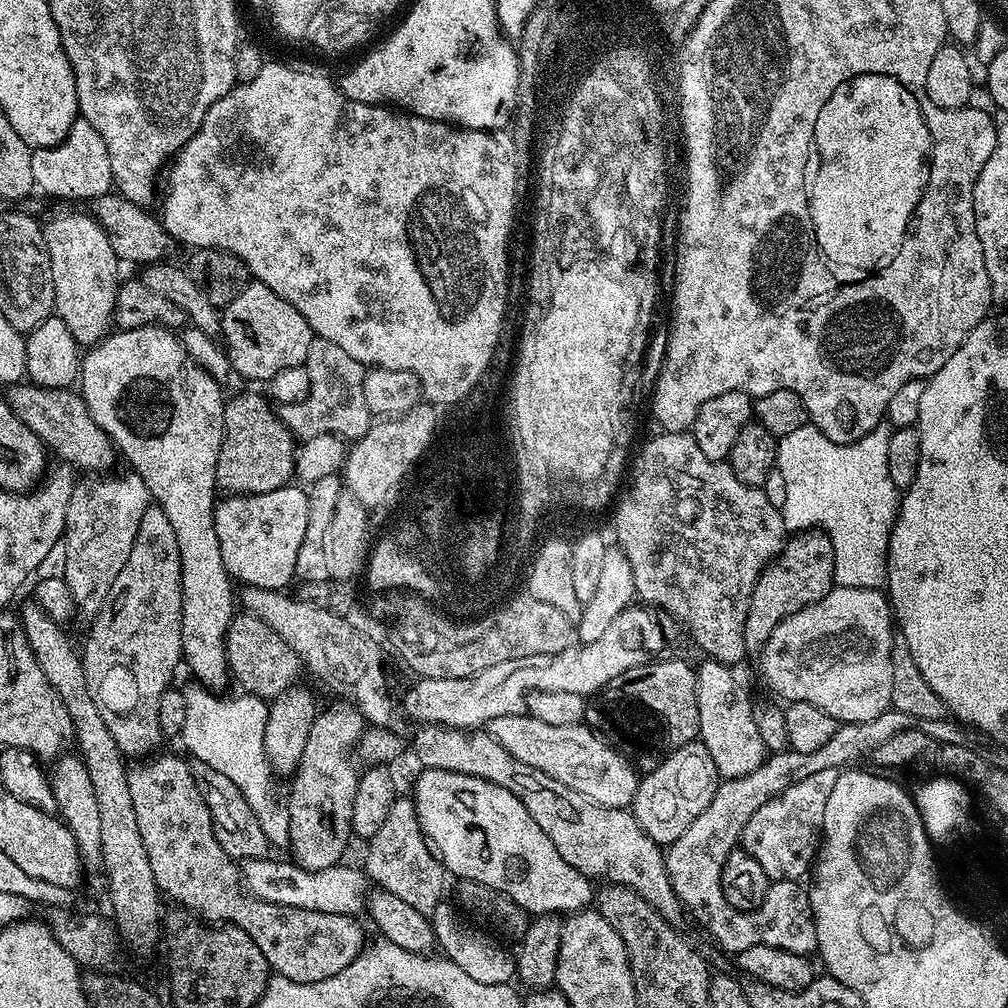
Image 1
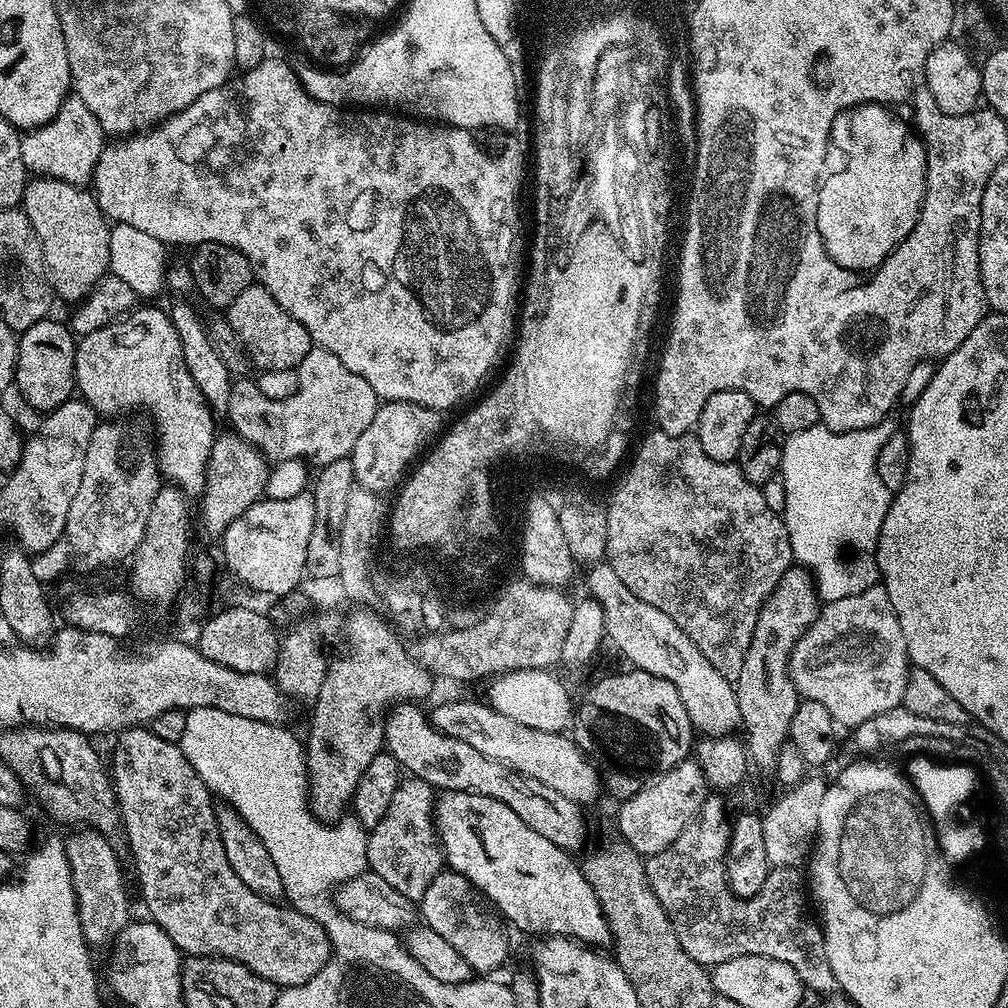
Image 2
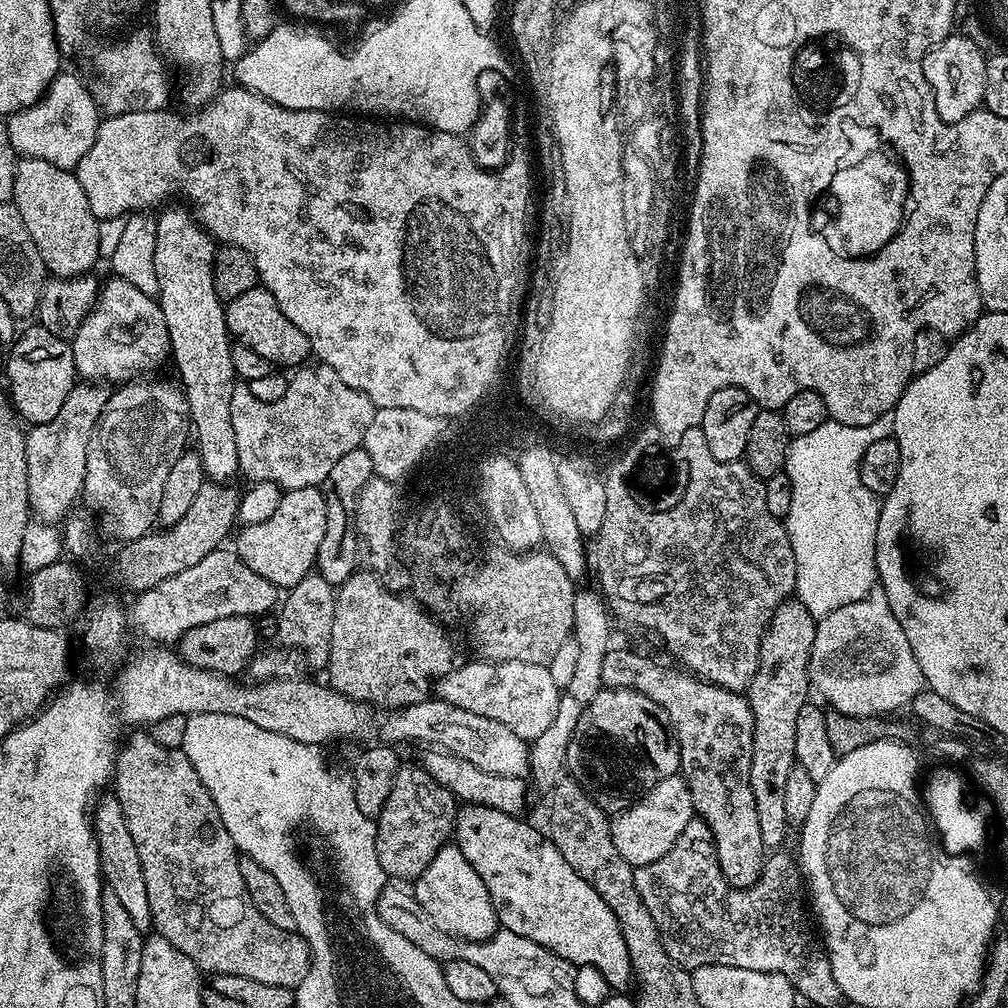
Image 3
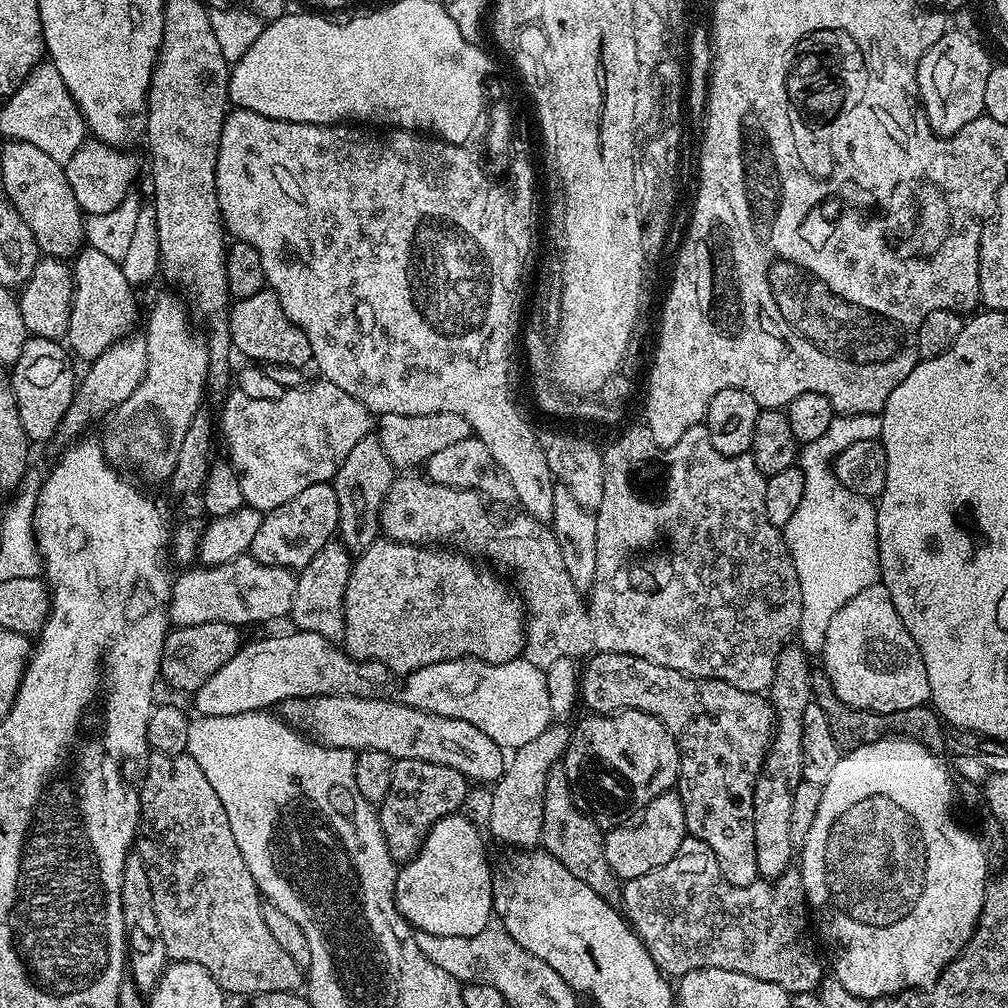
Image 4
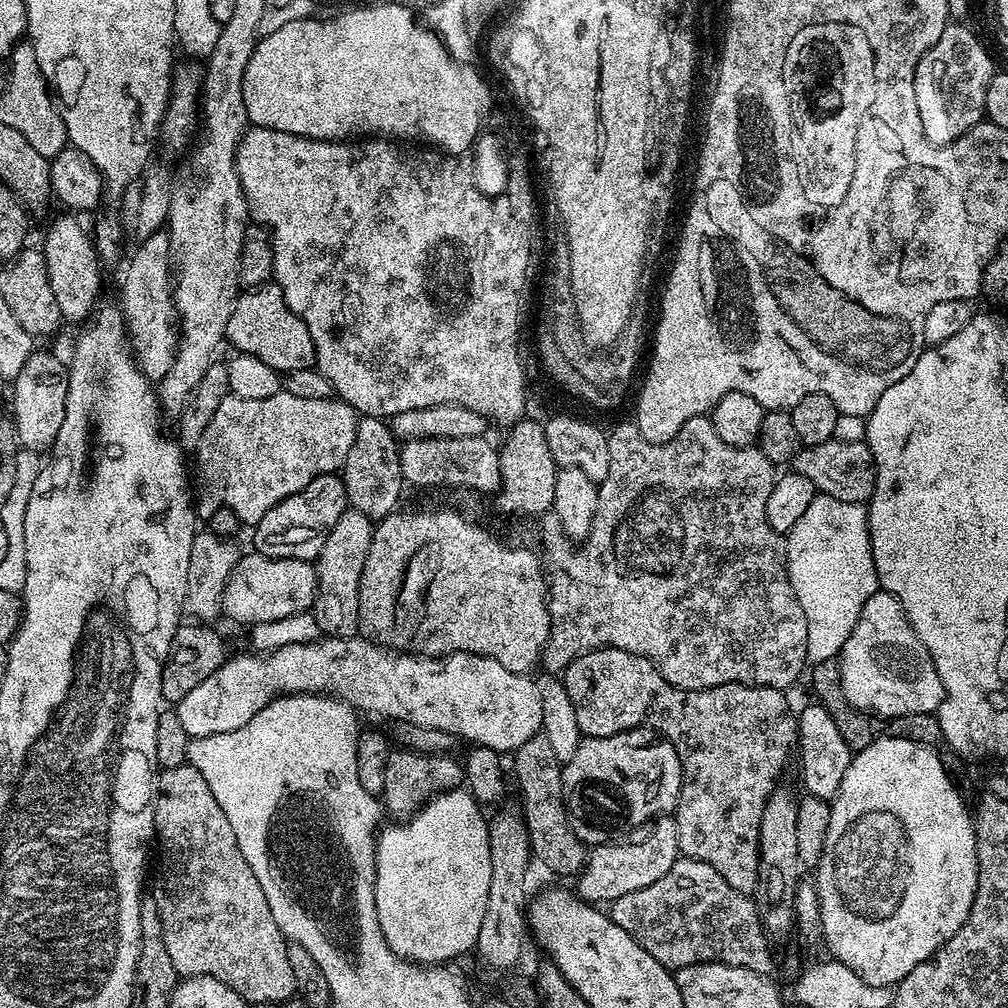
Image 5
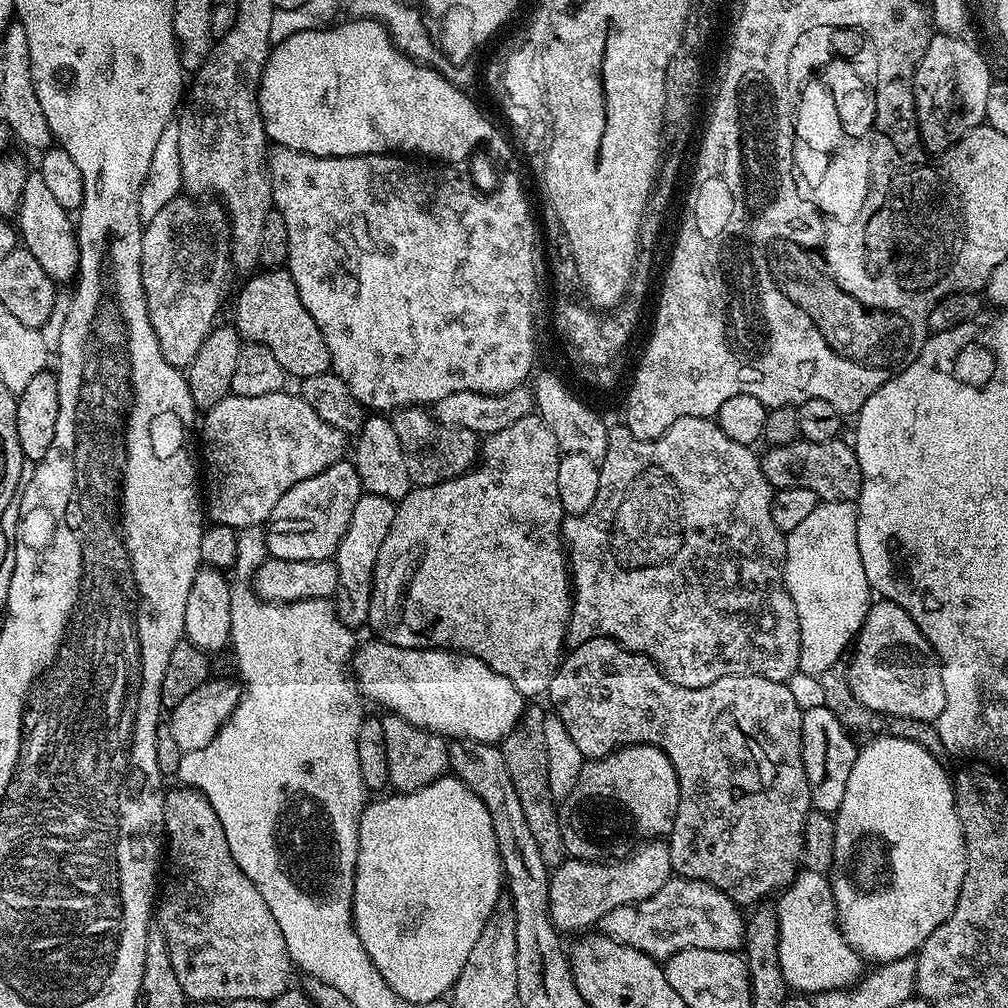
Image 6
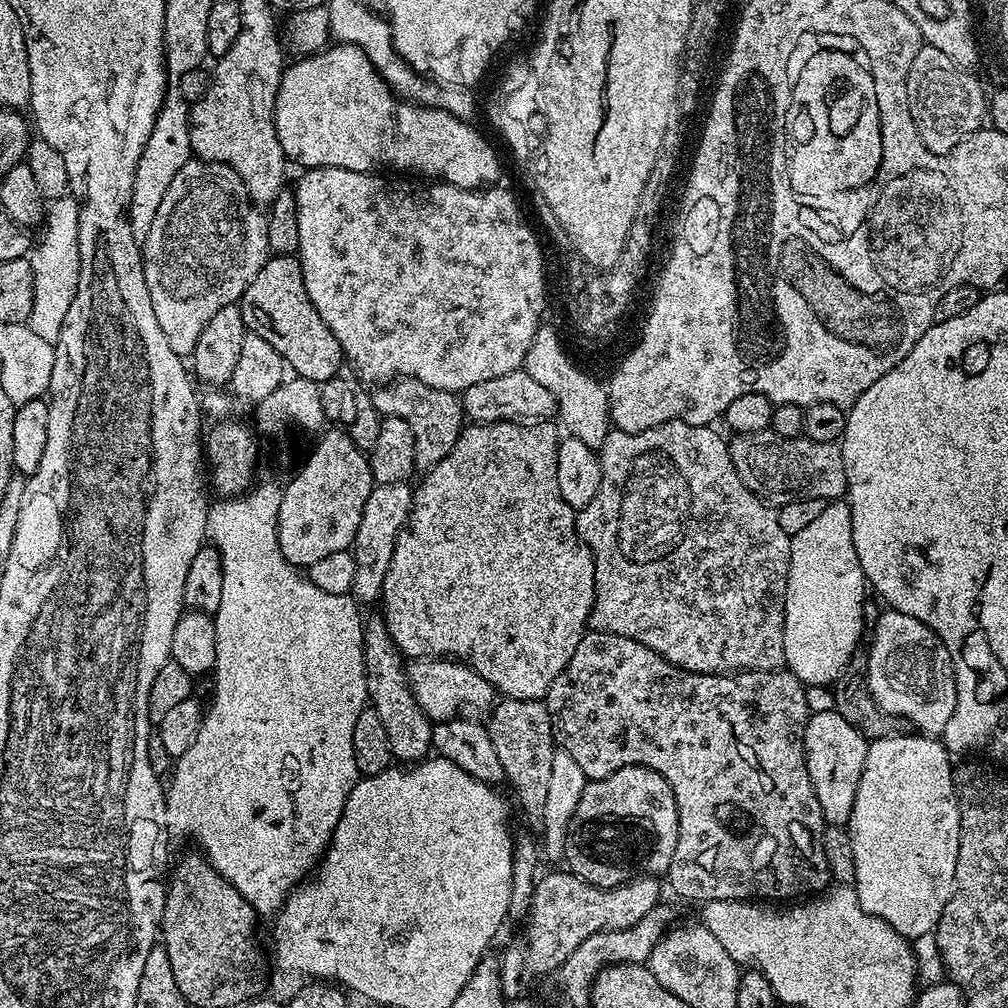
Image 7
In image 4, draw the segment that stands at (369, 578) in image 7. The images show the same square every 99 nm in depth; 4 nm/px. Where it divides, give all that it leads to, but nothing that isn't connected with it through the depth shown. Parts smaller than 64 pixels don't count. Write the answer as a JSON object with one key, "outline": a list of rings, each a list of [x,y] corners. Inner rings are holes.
{"outline":[[[329,542],[306,562],[306,566],[299,569],[296,579],[296,590],[294,592],[294,602],[290,613],[290,620],[293,620],[295,627],[302,632],[313,632],[322,634],[322,638],[333,642],[340,642],[344,639],[344,599],[346,598],[346,586],[350,582],[350,574],[354,563],[353,553],[349,552],[340,542]]]}

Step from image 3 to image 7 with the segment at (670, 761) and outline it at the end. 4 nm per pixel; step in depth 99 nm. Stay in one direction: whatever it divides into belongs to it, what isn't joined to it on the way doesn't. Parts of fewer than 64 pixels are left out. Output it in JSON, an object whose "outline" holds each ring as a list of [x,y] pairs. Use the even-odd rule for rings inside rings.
{"outline":[[[625,764],[622,770],[614,770],[614,774],[610,774],[606,778],[588,781],[588,784],[582,790],[582,798],[578,798],[578,810],[574,810],[574,818],[568,827],[563,863],[566,865],[567,871],[573,872],[578,878],[582,878],[594,886],[617,888],[636,879],[638,876],[655,877],[657,874],[667,873],[670,862],[674,858],[674,846],[678,846],[678,806],[674,798],[674,790],[670,790],[670,782],[666,782],[666,778],[662,778],[662,774],[658,774],[646,766]]]}

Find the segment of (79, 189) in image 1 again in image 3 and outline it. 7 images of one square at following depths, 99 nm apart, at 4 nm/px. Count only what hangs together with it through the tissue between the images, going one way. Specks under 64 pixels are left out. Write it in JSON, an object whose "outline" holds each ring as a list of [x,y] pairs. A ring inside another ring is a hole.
{"outline":[[[61,70],[48,84],[42,99],[34,102],[34,106],[12,113],[6,123],[10,146],[21,157],[42,158],[42,162],[75,170],[90,146],[94,146],[101,119],[93,89],[88,89],[74,73]]]}

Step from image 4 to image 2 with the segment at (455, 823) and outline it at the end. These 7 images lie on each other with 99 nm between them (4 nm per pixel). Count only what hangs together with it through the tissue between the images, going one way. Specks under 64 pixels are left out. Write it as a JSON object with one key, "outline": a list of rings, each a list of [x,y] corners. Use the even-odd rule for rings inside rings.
{"outline":[[[451,870],[439,872],[434,882],[426,886],[424,897],[418,901],[418,912],[427,927],[442,934],[442,938],[446,938],[446,942],[450,942],[450,946],[454,946],[454,950],[470,962],[473,973],[492,974],[495,968],[503,966],[508,956],[509,929],[462,874]]]}

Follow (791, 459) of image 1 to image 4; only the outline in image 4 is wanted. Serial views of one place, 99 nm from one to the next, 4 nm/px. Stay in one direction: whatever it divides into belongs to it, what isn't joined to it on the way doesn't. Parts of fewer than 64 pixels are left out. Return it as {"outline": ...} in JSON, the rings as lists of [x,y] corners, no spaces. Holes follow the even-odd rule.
{"outline":[[[877,413],[854,414],[845,416],[838,414],[830,422],[830,427],[814,442],[803,445],[798,452],[798,467],[804,471],[806,491],[802,494],[802,503],[798,506],[790,522],[784,527],[784,541],[792,555],[794,570],[798,574],[798,586],[802,590],[802,622],[798,633],[799,647],[809,654],[823,653],[826,632],[830,630],[830,622],[834,614],[854,598],[854,594],[862,594],[866,586],[880,580],[880,551],[878,550],[878,522],[876,521],[876,504],[862,494],[854,494],[842,482],[838,482],[834,471],[836,456],[846,446],[854,446],[854,442],[875,440],[882,430],[882,422]]]}

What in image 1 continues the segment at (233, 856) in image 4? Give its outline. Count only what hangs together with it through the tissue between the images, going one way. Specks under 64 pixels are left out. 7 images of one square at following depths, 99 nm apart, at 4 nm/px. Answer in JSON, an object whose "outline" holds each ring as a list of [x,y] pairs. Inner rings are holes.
{"outline":[[[156,754],[143,762],[133,763],[136,765],[128,768],[128,785],[130,799],[134,802],[134,818],[138,822],[138,834],[142,834],[142,846],[146,848],[146,858],[150,860],[150,870],[154,872],[154,882],[160,896],[165,901],[173,900],[176,903],[173,905],[179,906],[185,913],[209,925],[231,925],[233,928],[241,928],[250,936],[254,946],[258,946],[262,958],[266,958],[269,969],[276,976],[285,976],[290,982],[303,984],[322,982],[346,970],[346,966],[350,966],[350,962],[354,962],[354,958],[358,958],[358,954],[366,947],[364,932],[356,925],[357,921],[351,916],[311,912],[294,906],[278,906],[246,894],[245,889],[237,881],[236,885],[228,873],[226,866],[228,864],[224,861],[225,854],[214,836],[210,810],[207,809],[196,782],[193,765],[183,755],[182,757],[160,755]]]}

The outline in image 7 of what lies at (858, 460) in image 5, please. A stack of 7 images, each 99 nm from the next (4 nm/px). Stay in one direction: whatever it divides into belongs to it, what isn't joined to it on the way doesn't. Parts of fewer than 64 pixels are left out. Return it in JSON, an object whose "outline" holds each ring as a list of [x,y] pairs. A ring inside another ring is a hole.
{"outline":[[[769,430],[733,435],[728,440],[728,449],[741,482],[761,500],[773,506],[802,498],[836,502],[847,493],[846,466],[839,443],[827,444],[804,436],[782,438],[782,434]]]}

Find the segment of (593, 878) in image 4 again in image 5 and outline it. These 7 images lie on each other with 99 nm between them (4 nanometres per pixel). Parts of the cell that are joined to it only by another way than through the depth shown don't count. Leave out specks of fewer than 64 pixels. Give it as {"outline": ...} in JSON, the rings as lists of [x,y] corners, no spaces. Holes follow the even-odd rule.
{"outline":[[[542,734],[532,736],[514,753],[516,780],[520,783],[520,798],[524,802],[522,819],[528,827],[533,857],[541,860],[560,876],[575,877],[586,863],[586,846],[568,824],[569,811],[564,802],[564,774],[562,762],[554,758],[554,749]]]}

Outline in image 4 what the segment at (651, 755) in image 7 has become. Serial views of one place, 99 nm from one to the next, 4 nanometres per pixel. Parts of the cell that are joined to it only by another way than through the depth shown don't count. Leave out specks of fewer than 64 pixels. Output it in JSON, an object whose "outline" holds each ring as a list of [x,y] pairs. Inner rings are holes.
{"outline":[[[597,652],[585,659],[579,673],[579,699],[592,714],[611,714],[626,708],[642,710],[663,722],[680,748],[680,779],[678,791],[682,798],[687,835],[710,846],[714,859],[726,882],[739,888],[757,883],[760,871],[754,854],[754,786],[764,765],[776,712],[771,699],[759,692],[738,690],[725,680],[701,680],[678,670],[646,662],[630,654]]]}

